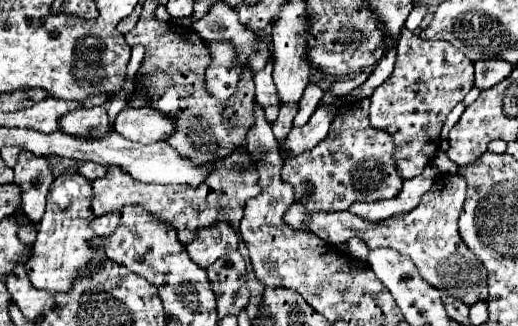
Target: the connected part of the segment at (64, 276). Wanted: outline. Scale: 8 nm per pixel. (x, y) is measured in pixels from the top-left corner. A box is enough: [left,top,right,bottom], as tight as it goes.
[26,172,106,294]

